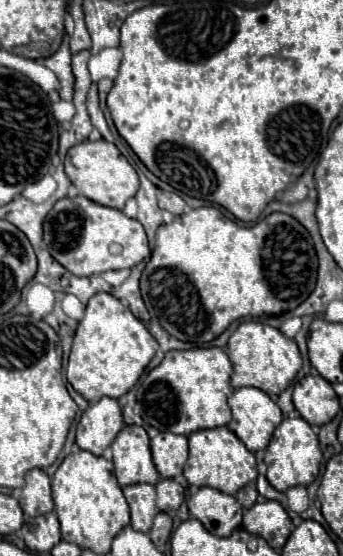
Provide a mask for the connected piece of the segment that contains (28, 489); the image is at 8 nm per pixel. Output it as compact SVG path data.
M32 469L26 473L26 485L20 493L20 507L28 517L50 513L54 509L50 477L42 469Z

